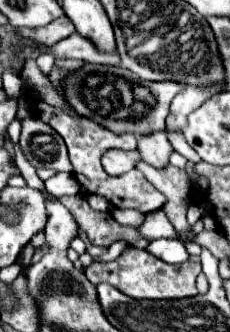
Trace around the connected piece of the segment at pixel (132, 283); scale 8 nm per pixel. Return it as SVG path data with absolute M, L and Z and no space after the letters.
M126 248L122 256L114 262L92 262L86 268L86 278L92 284L110 284L118 288L122 294L130 298L148 298L148 300L172 300L172 298L184 298L184 296L196 296L196 276L200 274L202 266L198 260L188 260L182 264L168 264L144 250L138 248Z

